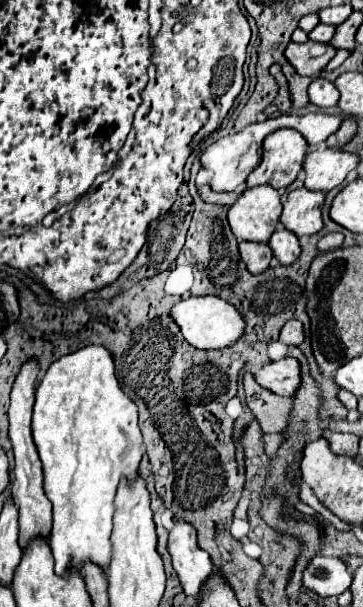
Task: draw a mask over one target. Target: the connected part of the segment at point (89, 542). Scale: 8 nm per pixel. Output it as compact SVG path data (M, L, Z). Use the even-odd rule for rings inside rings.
M89 344L47 368L35 394L33 440L43 462L45 494L53 502L49 546L55 556L55 572L63 574L69 562L81 570L87 560L107 568L113 498L121 476L137 474L143 438L137 426L137 406L121 390L105 346Z

